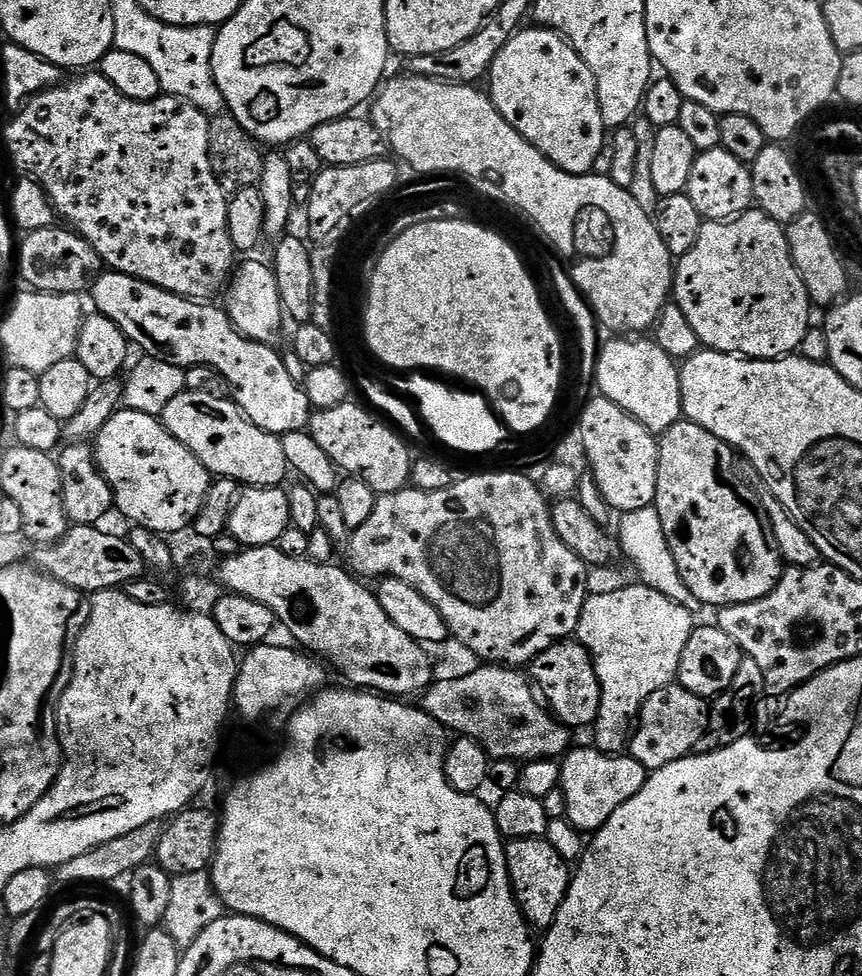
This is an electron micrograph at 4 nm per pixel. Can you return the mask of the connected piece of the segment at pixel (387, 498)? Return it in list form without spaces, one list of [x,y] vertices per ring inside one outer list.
[[[514,470],[508,476],[485,477],[481,474],[474,474],[474,476],[466,477],[465,480],[457,479],[446,490],[427,492],[409,486],[400,492],[380,496],[374,506],[374,514],[370,514],[370,519],[362,522],[362,526],[351,529],[351,540],[346,557],[352,563],[351,571],[357,577],[391,578],[406,582],[406,586],[414,586],[414,590],[418,590],[418,594],[422,594],[422,598],[426,598],[442,614],[442,618],[448,623],[450,636],[468,646],[474,654],[480,657],[481,661],[492,666],[520,666],[516,664],[524,663],[527,665],[550,646],[567,641],[575,633],[579,625],[581,608],[590,596],[590,589],[588,590],[589,565],[583,564],[578,558],[578,554],[574,554],[574,550],[570,550],[570,546],[566,546],[566,542],[562,542],[562,538],[558,538],[552,522],[550,504],[541,485],[531,475],[520,470]]]

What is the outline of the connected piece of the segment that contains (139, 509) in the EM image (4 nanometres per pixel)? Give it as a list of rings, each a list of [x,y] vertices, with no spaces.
[[[125,407],[115,412],[102,426],[102,430],[94,441],[94,455],[96,465],[100,467],[101,474],[112,488],[112,499],[115,511],[121,512],[137,528],[146,528],[157,534],[180,532],[191,529],[196,516],[206,502],[206,494],[210,483],[210,474],[174,434],[164,429],[163,423],[150,414],[138,413]]]

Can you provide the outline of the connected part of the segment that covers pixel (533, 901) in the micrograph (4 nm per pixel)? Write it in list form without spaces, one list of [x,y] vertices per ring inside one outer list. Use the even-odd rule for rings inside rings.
[[[545,839],[509,840],[504,853],[508,863],[508,876],[512,880],[512,893],[516,895],[525,920],[533,929],[547,930],[556,921],[558,910],[568,893],[570,864]]]

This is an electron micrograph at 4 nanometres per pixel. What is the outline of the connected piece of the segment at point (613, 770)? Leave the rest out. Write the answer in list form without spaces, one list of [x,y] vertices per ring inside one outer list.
[[[594,746],[575,748],[569,749],[560,762],[560,787],[567,804],[565,817],[571,827],[584,834],[592,834],[645,785],[649,773],[631,755],[610,755]]]

